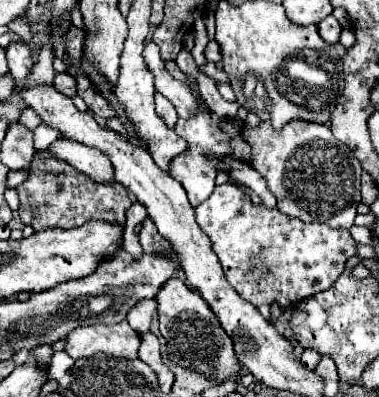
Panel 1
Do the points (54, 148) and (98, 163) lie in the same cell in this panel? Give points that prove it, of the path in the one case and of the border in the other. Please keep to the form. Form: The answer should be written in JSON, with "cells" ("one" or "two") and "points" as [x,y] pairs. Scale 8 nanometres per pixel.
{"cells":"one","points":[[77,155]]}

